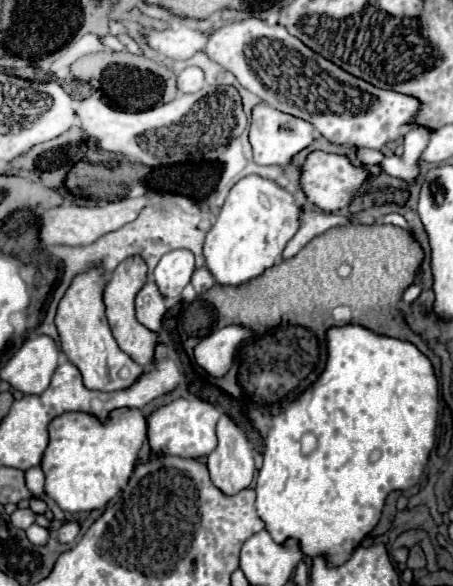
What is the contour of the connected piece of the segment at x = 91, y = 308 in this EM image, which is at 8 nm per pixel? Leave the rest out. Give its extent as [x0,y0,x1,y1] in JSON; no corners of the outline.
[56,268,146,392]

